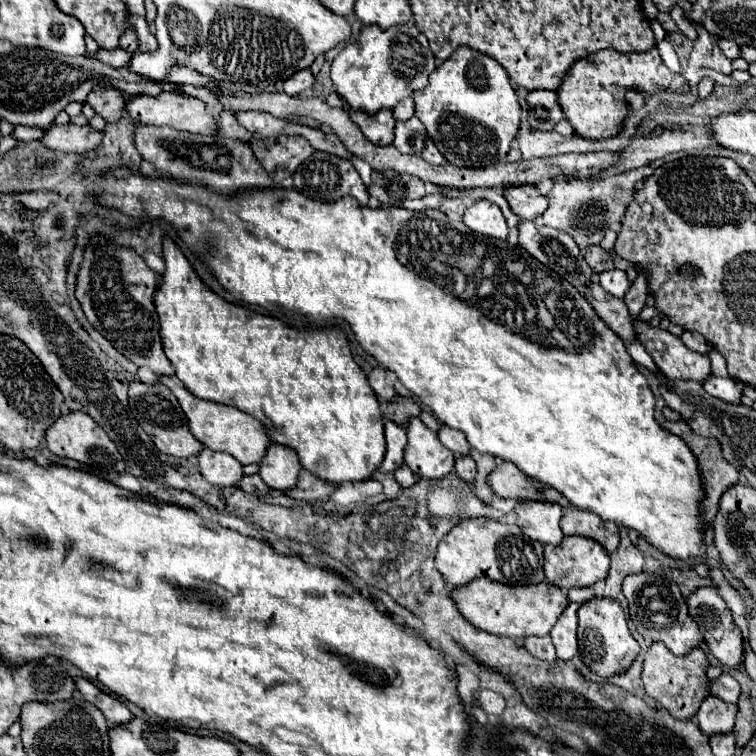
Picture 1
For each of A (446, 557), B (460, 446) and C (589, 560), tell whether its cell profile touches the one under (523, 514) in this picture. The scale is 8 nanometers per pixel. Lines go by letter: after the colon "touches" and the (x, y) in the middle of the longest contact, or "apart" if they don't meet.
A: touches (527, 535)
B: apart
C: touches (555, 545)

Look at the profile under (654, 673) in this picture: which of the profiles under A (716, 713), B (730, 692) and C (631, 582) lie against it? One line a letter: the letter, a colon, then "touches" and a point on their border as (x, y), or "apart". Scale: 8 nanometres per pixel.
A: touches (701, 703)
B: touches (707, 688)
C: touches (670, 649)

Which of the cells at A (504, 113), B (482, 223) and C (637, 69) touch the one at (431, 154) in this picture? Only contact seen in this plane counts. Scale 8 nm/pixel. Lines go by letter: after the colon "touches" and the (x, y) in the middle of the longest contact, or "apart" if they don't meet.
A: touches (430, 137)
B: apart
C: apart

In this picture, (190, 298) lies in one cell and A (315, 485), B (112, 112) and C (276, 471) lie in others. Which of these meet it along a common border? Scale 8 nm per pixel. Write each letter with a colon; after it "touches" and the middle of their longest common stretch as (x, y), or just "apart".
A: touches (319, 477)
B: apart
C: touches (290, 449)

